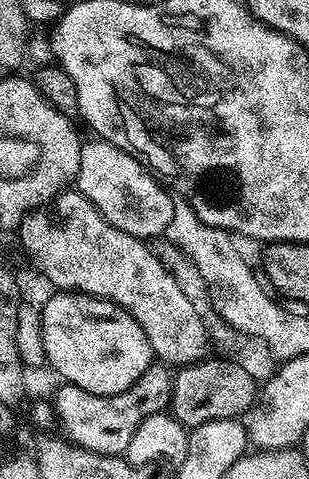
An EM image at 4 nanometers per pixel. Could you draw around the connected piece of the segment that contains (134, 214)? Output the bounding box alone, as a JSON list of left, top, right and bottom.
[76,138,174,242]

